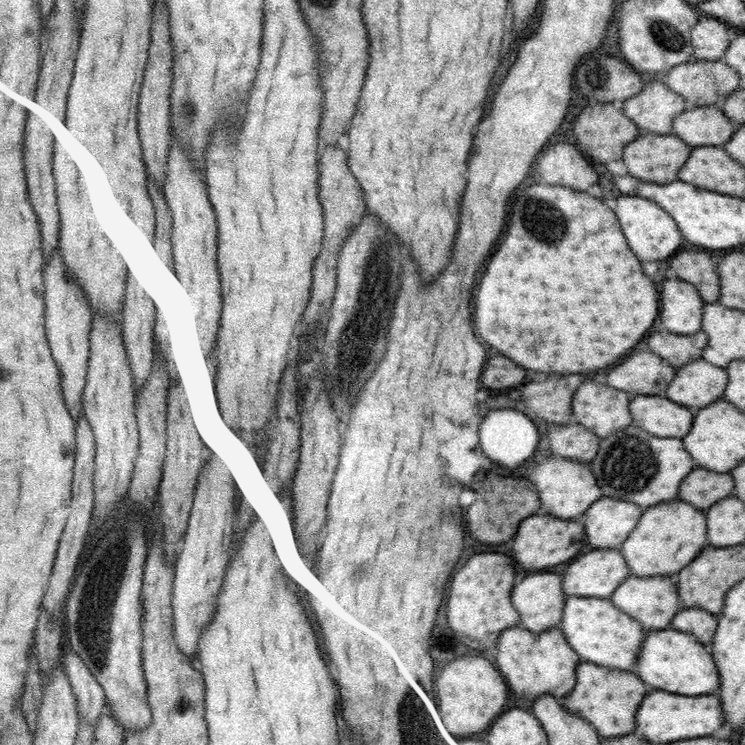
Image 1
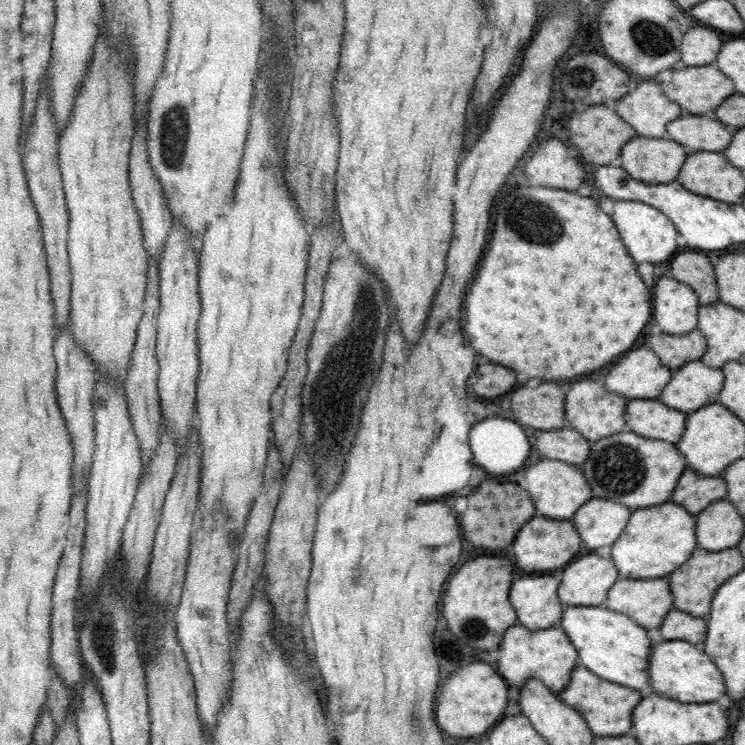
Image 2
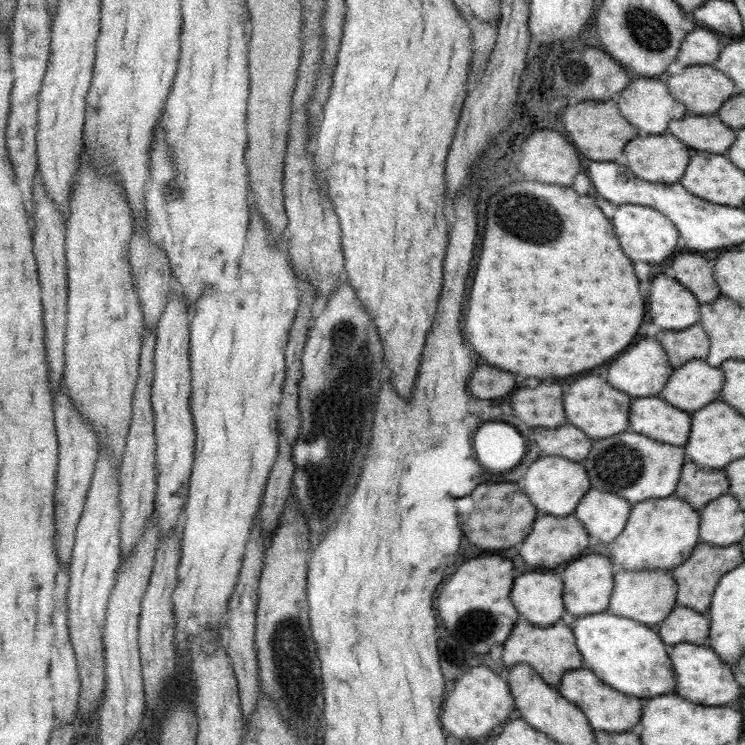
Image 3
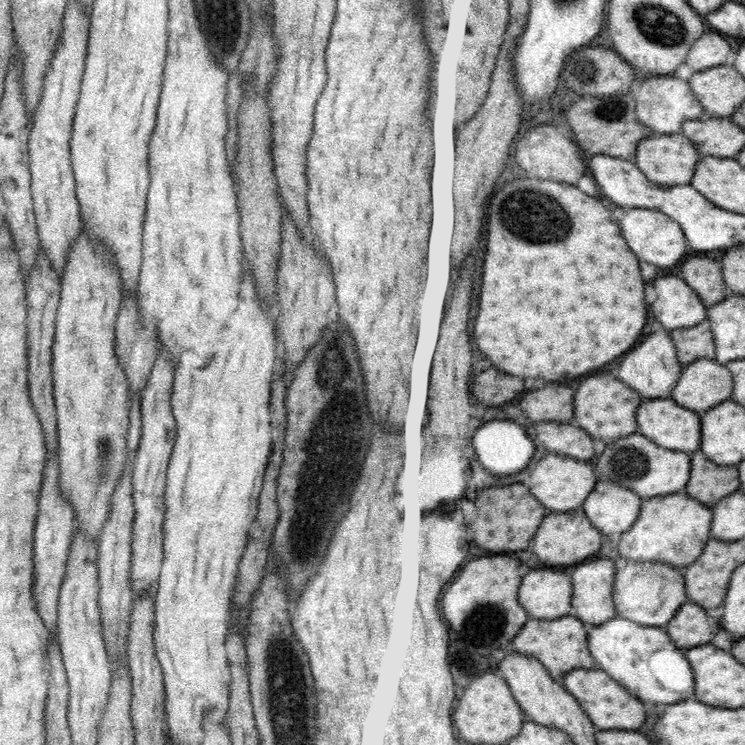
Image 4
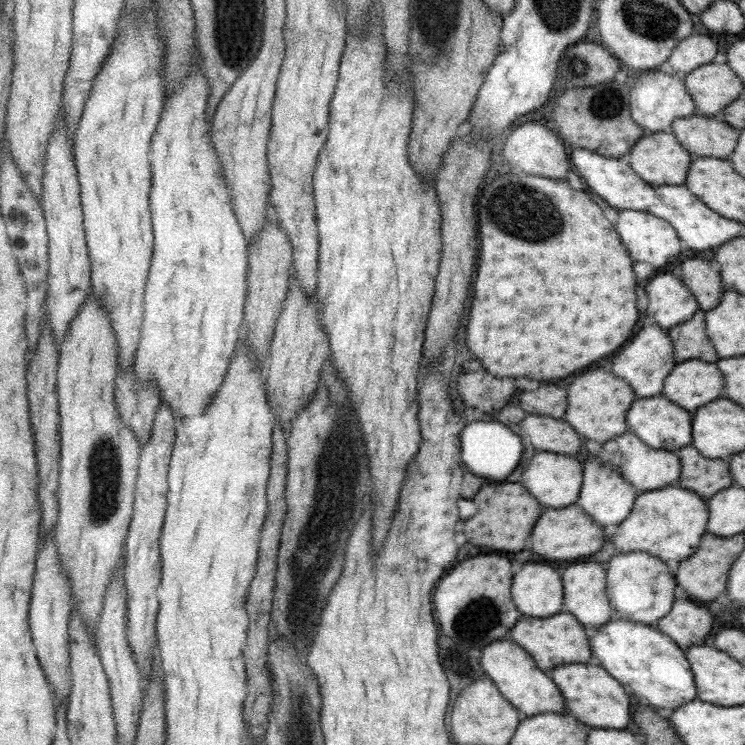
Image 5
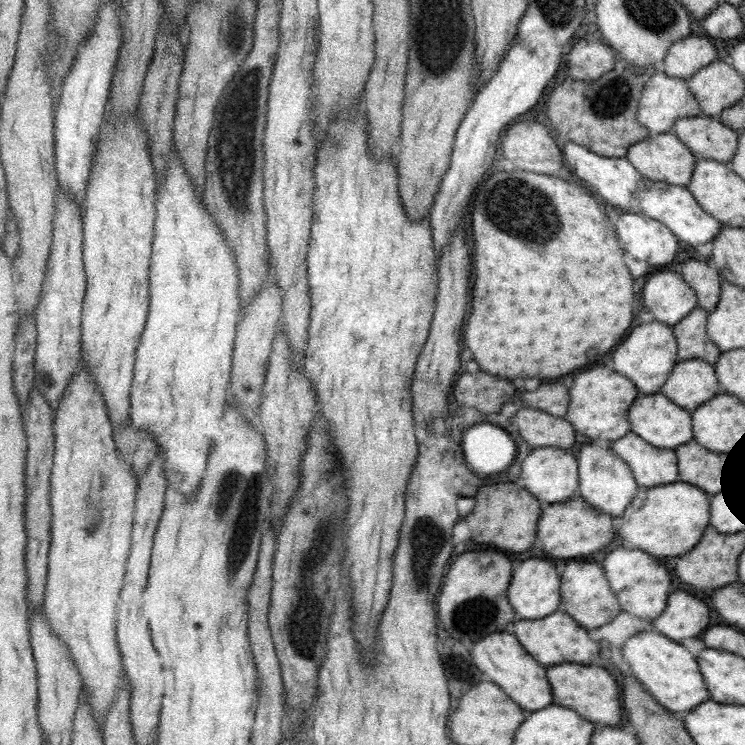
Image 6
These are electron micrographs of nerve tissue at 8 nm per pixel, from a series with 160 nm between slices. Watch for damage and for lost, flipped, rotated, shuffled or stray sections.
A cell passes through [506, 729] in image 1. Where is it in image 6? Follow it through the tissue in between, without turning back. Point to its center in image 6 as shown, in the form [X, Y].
[554, 737]

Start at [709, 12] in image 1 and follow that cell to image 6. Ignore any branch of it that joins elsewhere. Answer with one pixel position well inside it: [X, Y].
[724, 23]

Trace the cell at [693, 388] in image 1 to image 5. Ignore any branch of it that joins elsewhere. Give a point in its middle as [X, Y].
[690, 385]

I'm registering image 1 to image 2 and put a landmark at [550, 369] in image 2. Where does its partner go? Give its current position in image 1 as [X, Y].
[557, 364]

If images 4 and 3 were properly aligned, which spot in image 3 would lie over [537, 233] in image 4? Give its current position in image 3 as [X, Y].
[529, 232]

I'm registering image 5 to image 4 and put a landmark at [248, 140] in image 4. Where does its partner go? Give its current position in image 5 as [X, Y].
[259, 142]

